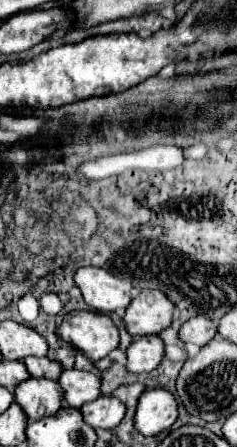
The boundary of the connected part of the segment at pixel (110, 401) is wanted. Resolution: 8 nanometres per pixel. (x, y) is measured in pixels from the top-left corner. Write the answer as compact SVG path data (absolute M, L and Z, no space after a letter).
M100 396L94 402L88 402L80 408L80 414L86 424L94 428L112 430L124 418L124 404L114 396Z

